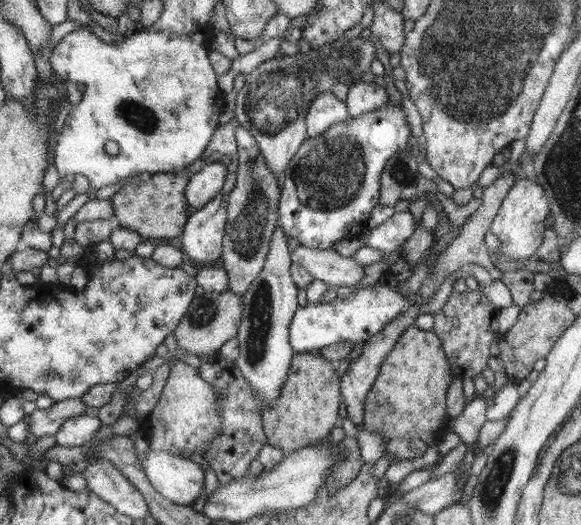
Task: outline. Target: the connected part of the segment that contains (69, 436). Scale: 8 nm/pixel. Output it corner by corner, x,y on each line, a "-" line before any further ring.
82,414
78,418
72,418
56,432
55,439
59,446
76,447
82,446
87,442
92,442
92,437
102,426
96,414

